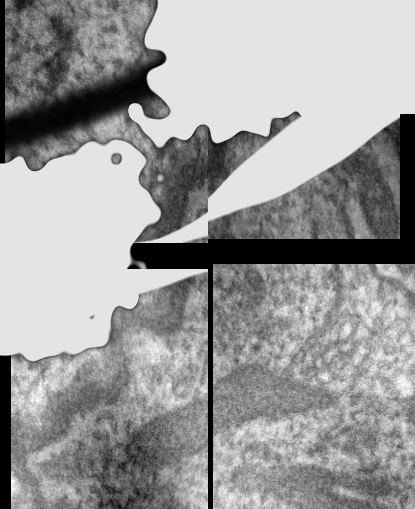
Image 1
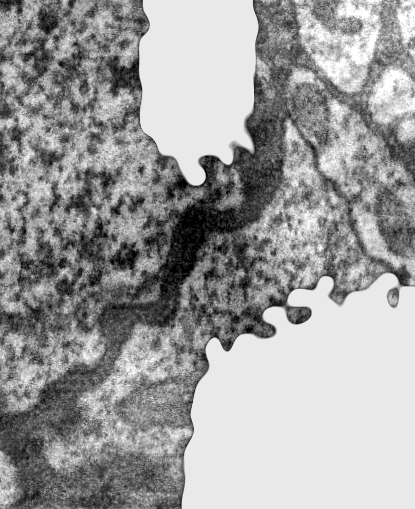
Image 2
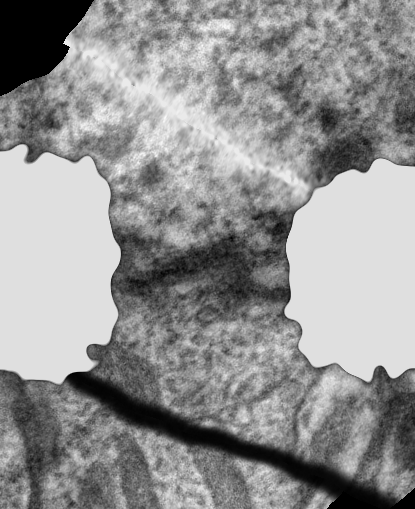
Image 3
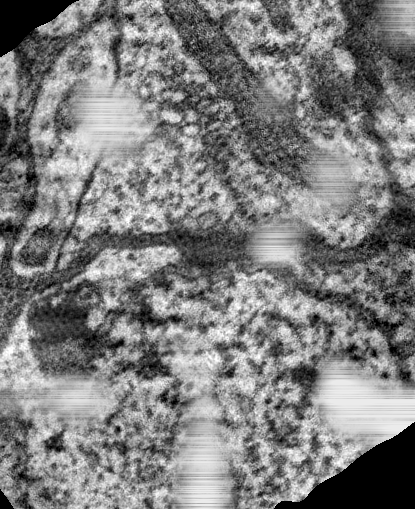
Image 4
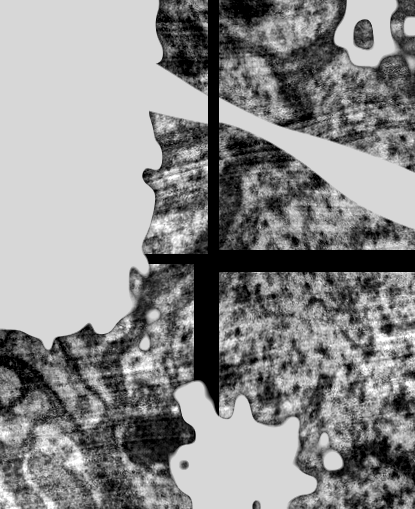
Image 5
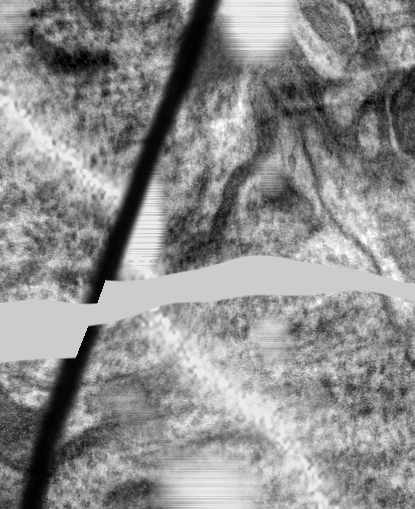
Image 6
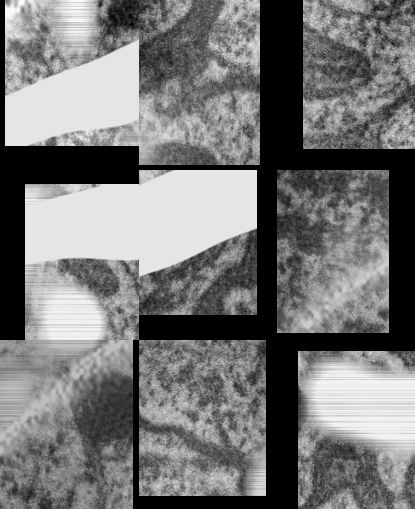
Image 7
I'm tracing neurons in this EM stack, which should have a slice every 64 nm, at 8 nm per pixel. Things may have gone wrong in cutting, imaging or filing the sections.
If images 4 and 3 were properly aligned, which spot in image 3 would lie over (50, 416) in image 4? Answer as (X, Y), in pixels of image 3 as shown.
(365, 114)

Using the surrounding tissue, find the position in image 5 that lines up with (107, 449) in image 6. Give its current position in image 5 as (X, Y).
(287, 60)

